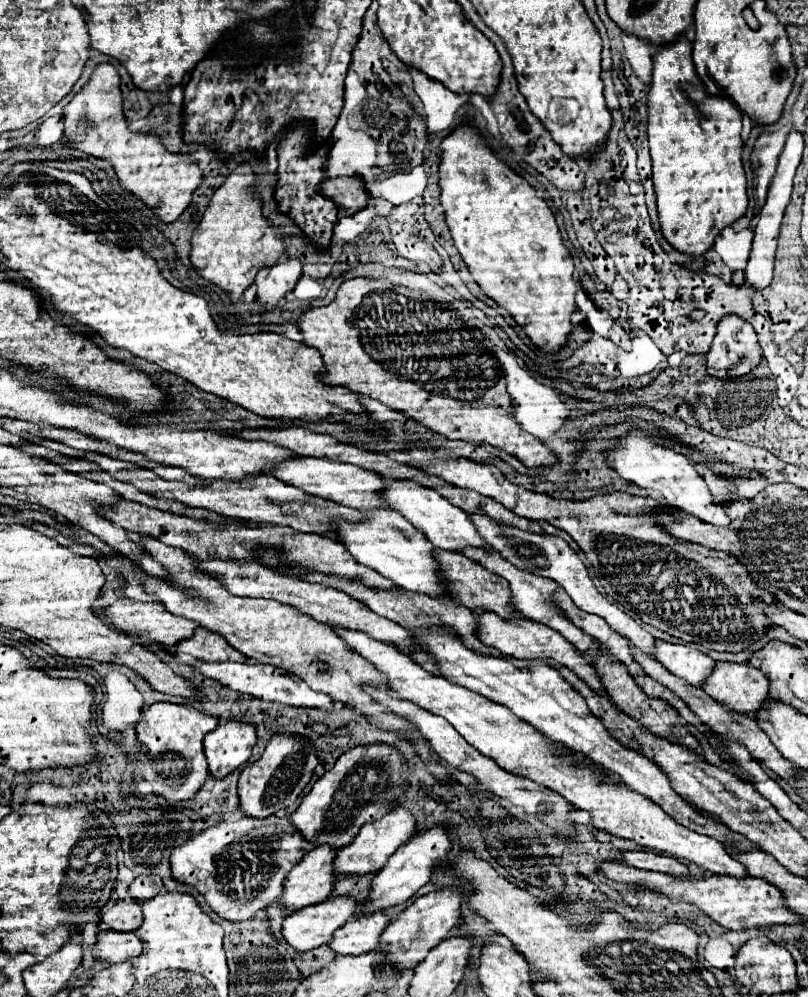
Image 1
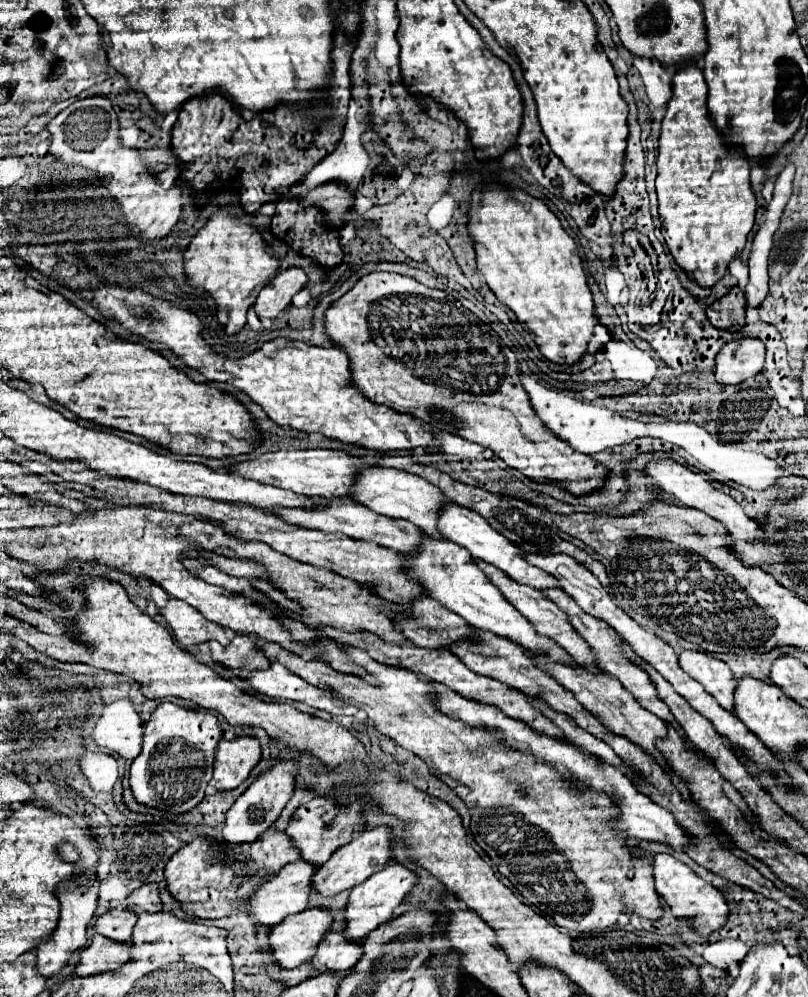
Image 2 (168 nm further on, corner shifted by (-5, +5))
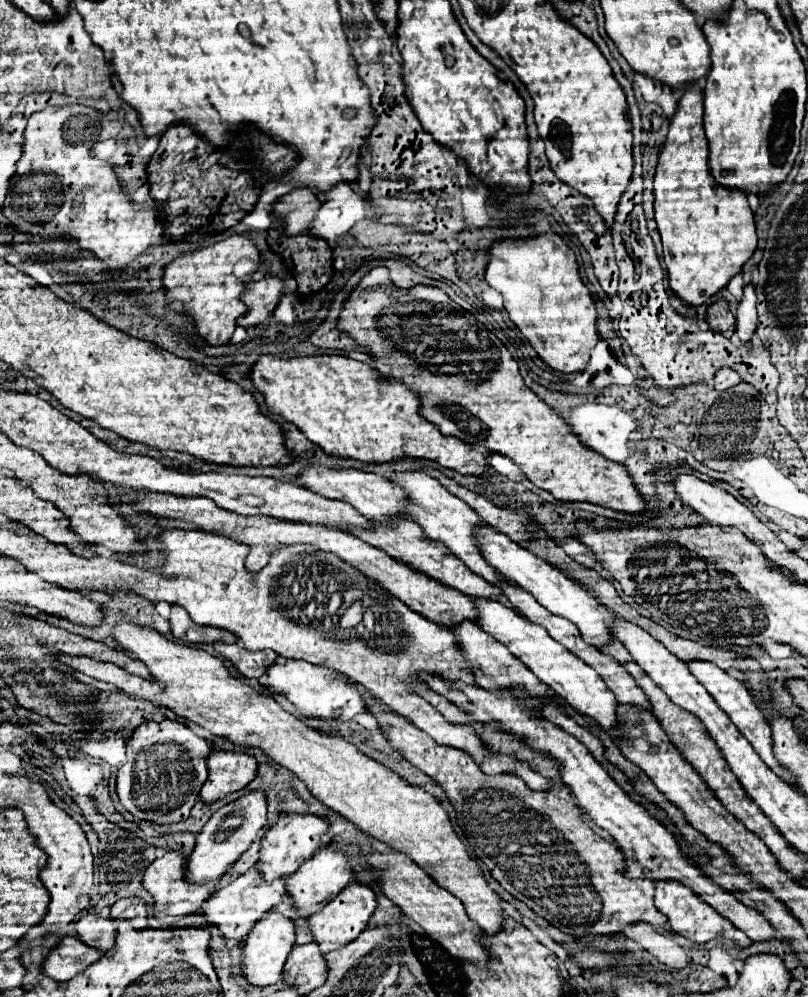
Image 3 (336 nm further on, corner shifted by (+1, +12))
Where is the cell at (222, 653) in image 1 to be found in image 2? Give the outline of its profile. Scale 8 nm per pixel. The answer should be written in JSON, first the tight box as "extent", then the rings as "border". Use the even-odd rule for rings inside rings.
{"extent":[208,634,270,670],"border":[[[236,634],[228,646],[222,646],[216,640],[210,640],[208,644],[212,648],[212,658],[222,666],[246,668],[246,670],[258,670],[270,666],[270,660],[264,656],[264,652],[256,650],[256,638],[248,634]]]}

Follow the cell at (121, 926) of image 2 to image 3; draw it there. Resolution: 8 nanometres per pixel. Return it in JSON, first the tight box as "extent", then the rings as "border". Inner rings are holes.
{"extent":[74,915,116,953],"border":[[[86,915],[74,923],[74,937],[82,939],[82,943],[96,947],[106,953],[114,945],[116,923],[112,919],[102,919],[98,915]]]}

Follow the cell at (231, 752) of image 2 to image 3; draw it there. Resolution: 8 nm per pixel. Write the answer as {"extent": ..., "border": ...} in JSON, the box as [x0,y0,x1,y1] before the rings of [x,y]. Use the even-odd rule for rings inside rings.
{"extent":[200,751,258,805],"border":[[[212,751],[208,757],[208,779],[200,791],[200,801],[212,805],[226,795],[244,789],[258,773],[258,763],[246,753]]]}

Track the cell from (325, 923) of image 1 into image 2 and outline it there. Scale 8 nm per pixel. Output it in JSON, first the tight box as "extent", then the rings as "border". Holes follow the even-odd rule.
{"extent":[270,908,332,968],"border":[[[308,908],[300,914],[292,914],[292,918],[284,918],[284,922],[270,932],[274,960],[284,968],[296,968],[310,960],[332,922],[328,908]]]}

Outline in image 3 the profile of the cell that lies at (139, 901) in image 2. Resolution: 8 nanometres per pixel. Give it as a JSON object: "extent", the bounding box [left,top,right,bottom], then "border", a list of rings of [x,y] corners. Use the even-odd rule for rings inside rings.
{"extent":[110,899,148,919],"border":[[[120,899],[110,907],[110,919],[134,919],[144,917],[148,913],[148,905],[140,899]]]}

